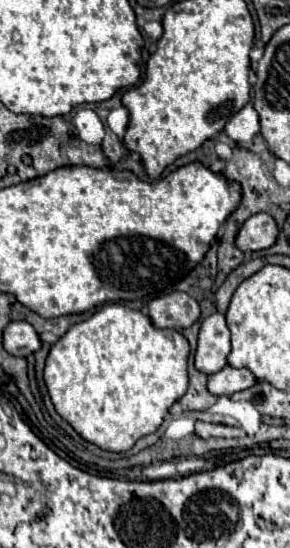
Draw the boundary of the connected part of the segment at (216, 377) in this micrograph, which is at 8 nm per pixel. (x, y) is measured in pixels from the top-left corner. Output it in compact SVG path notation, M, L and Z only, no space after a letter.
M226 365L218 373L212 373L208 377L208 391L212 395L232 395L236 391L244 391L256 383L256 377L248 369L236 369Z

